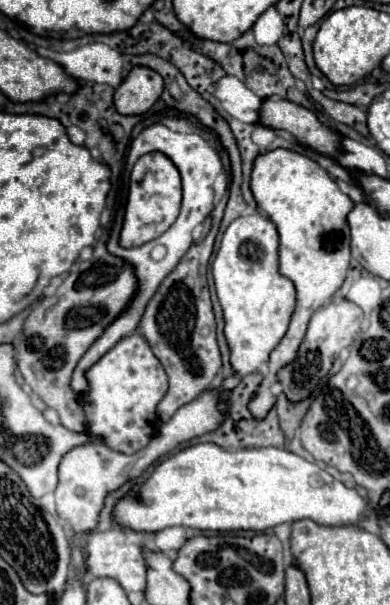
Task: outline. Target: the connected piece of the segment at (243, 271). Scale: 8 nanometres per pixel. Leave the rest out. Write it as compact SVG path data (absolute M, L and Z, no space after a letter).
M250 214L250 216L236 218L222 236L220 250L218 250L216 260L212 264L212 274L214 274L214 282L216 282L218 300L220 300L222 310L224 310L224 320L226 320L224 332L226 332L226 340L228 340L230 352L232 352L230 360L232 360L232 368L236 370L236 374L232 378L224 380L220 390L230 390L240 382L242 376L258 370L260 364L268 362L270 352L278 346L280 338L284 338L284 334L288 330L288 322L292 318L292 310L296 306L294 284L290 278L282 276L278 270L278 230L276 230L276 224L262 214Z

